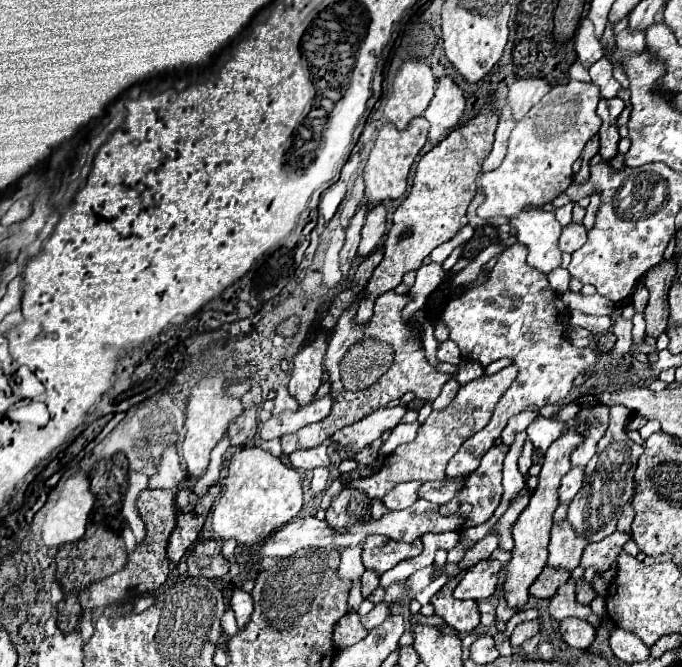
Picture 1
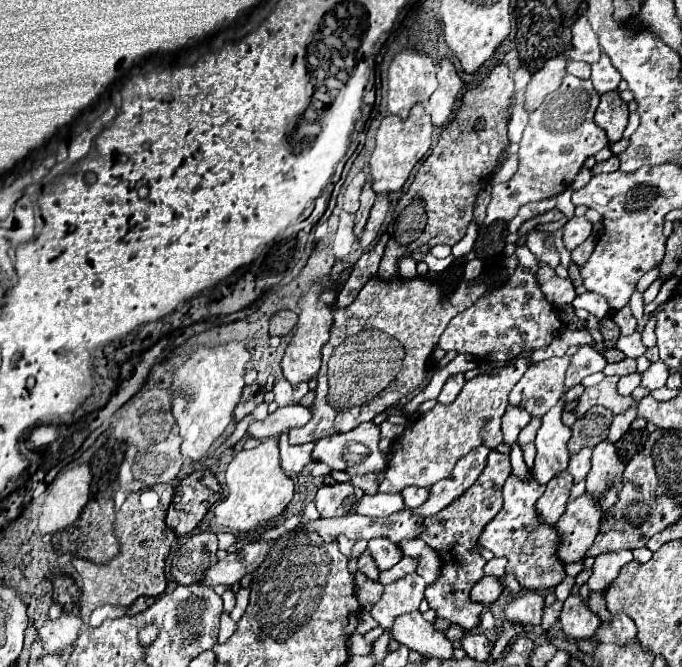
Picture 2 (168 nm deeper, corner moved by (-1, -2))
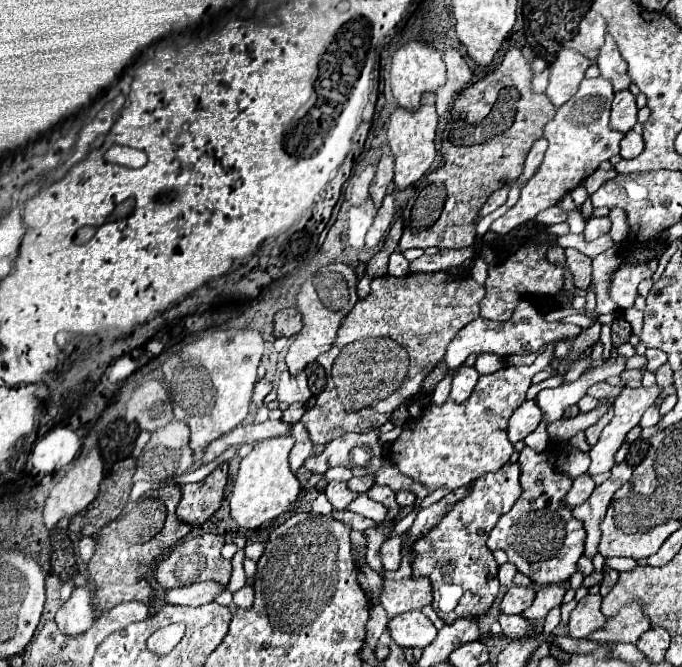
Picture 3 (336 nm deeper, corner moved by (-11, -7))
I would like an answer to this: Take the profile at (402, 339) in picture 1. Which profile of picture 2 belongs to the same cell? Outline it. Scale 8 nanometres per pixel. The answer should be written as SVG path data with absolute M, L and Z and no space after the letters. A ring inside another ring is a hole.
M377 276L371 278L363 286L363 290L359 292L359 296L355 298L353 304L349 304L347 308L337 308L335 310L335 322L333 322L333 328L331 328L331 338L321 350L323 368L317 372L317 390L315 390L317 396L315 396L315 402L311 406L313 418L305 426L293 428L289 432L291 434L289 442L291 444L305 444L305 442L317 442L319 438L325 438L325 436L331 436L331 434L349 432L355 426L373 420L377 414L381 414L389 406L397 404L403 396L411 394L421 384L421 380L427 376L429 356L433 354L433 350L439 342L439 336L447 328L449 320L455 314L463 312L467 306L473 306L485 294L485 290L487 290L487 284L463 282L463 284L459 284L459 288L451 296L443 296L443 292L441 292L441 288L435 280L425 280L425 278L407 280L407 278L401 278L401 276L397 276L393 280L381 280ZM361 330L381 330L381 332L387 332L387 334L395 336L405 348L405 360L403 360L403 366L401 366L397 378L379 396L375 396L371 402L367 402L363 406L353 406L349 410L337 412L327 404L327 390L329 390L327 360L329 360L333 348L339 342L343 342L347 336L353 336Z

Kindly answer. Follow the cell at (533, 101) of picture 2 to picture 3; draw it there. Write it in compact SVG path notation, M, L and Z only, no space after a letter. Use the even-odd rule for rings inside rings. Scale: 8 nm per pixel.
M561 49L557 53L557 59L551 65L549 85L545 91L555 107L561 107L565 101L569 101L575 95L583 75L585 75L585 69L589 65L591 65L591 61L585 59L583 55L579 55L577 51Z

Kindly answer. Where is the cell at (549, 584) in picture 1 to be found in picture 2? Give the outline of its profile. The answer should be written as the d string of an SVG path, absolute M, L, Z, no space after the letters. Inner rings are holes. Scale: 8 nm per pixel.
M511 474L503 486L503 508L483 528L479 536L479 544L483 548L491 550L495 556L503 556L509 560L507 572L513 572L519 584L527 590L555 588L565 578L563 562L557 558L557 546L561 542L561 534L557 532L555 526L541 522L535 510L535 502L541 498L543 492L545 486L541 486L535 478L527 482Z

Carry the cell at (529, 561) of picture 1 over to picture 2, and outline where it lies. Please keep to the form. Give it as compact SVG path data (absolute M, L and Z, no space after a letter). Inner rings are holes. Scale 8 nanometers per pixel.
M561 472L557 478L549 480L545 494L537 502L537 512L541 514L543 522L555 524L559 520L559 516L565 512L571 486L573 478L569 478L569 472Z

